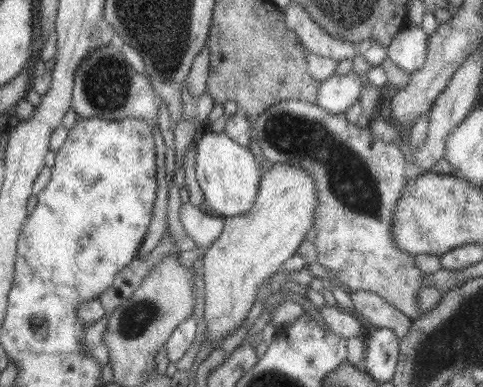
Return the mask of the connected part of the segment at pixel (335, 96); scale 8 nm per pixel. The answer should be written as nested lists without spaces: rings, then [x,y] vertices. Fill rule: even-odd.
[[[352,71],[344,76],[334,74],[319,82],[314,104],[328,114],[343,114],[348,106],[358,100],[364,84],[364,74],[357,76]]]

